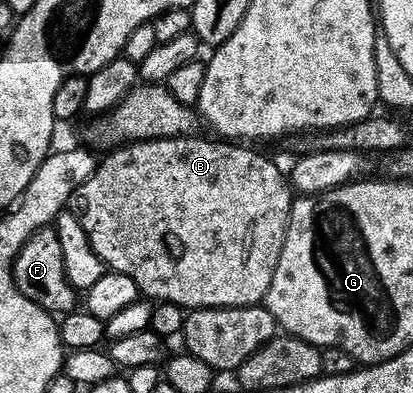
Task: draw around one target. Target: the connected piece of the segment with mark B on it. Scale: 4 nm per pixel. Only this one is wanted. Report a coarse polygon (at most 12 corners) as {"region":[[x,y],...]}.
{"region":[[245,143],[106,152],[71,205],[188,311],[260,305],[295,200]]}

